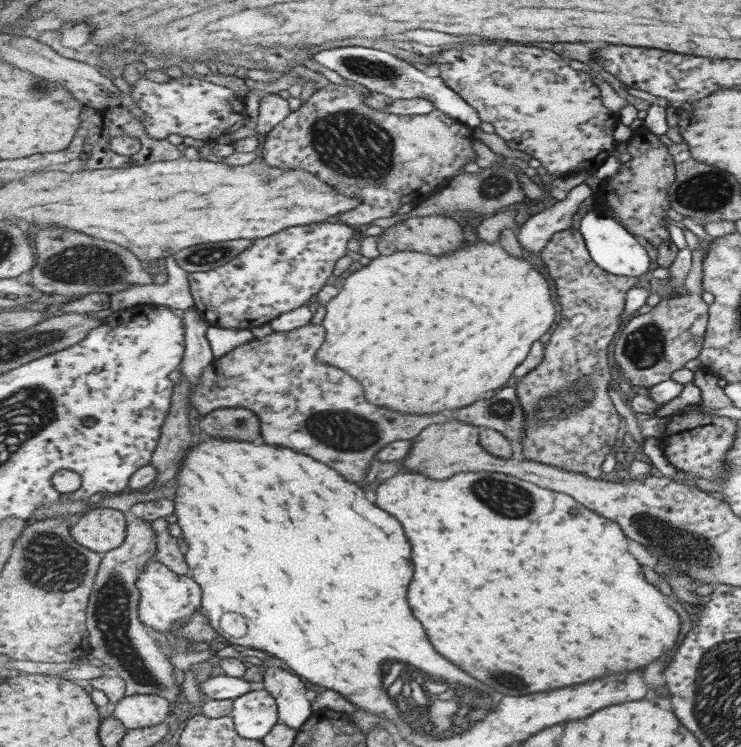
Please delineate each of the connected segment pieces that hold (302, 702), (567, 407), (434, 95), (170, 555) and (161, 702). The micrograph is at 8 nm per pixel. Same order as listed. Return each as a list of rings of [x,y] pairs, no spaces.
[[[266,666],[264,688],[278,701],[279,720],[298,731],[313,717],[312,696],[300,675],[277,666]]]
[[[577,228],[555,232],[539,256],[554,280],[561,312],[559,324],[556,324],[546,345],[543,362],[527,376],[518,378],[513,383],[526,412],[526,434],[520,442],[523,456],[601,479],[605,475],[601,468],[607,460],[607,454],[619,446],[617,434],[620,434],[621,428],[621,416],[607,391],[611,388],[611,374],[614,374],[607,346],[613,342],[621,326],[623,317],[620,314],[625,310],[628,292],[641,282],[641,277],[618,275],[599,266],[588,250],[583,233]]]
[[[363,46],[336,47],[323,50],[313,55],[313,60],[322,66],[334,70],[341,77],[352,82],[357,82],[368,88],[373,93],[388,96],[393,101],[398,99],[425,98],[433,102],[437,109],[458,122],[465,123],[470,127],[480,127],[482,120],[479,114],[470,106],[463,97],[455,92],[444,80],[443,74],[433,77],[425,70],[418,70],[405,60],[384,52],[381,48]]]
[[[163,517],[152,522],[155,532],[158,534],[158,553],[155,560],[166,564],[172,571],[180,575],[190,575],[190,564],[185,554],[181,552],[181,546],[177,538],[169,534],[169,522]]]
[[[133,694],[118,702],[113,715],[131,730],[163,724],[171,710],[172,702],[161,695]]]

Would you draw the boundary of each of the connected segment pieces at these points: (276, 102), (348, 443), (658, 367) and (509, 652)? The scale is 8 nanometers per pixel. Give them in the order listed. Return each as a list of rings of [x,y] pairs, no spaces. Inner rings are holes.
[[[277,91],[264,93],[260,98],[256,132],[267,136],[291,115],[291,108],[285,98],[277,95]]]
[[[309,323],[291,332],[272,332],[236,348],[221,358],[215,358],[203,371],[199,387],[193,390],[194,408],[203,416],[218,409],[241,407],[252,410],[262,420],[264,443],[286,446],[313,456],[315,460],[330,465],[353,483],[367,476],[371,462],[387,444],[395,440],[413,440],[428,426],[443,424],[451,419],[445,414],[431,414],[431,416],[399,414],[389,408],[379,408],[369,404],[365,400],[363,386],[355,378],[351,378],[342,368],[337,368],[334,364],[318,360],[318,352],[326,339],[327,332],[322,323],[320,325]]]
[[[699,240],[699,248],[693,249],[691,253],[691,267],[684,279],[684,286],[689,293],[679,295],[671,299],[660,299],[659,304],[654,306],[648,313],[636,314],[624,327],[615,345],[614,362],[620,367],[622,374],[630,381],[630,385],[644,386],[650,388],[660,382],[670,380],[670,374],[683,368],[687,360],[693,360],[699,354],[704,332],[708,321],[708,304],[705,303],[700,294],[703,292],[700,287],[701,261],[705,247],[708,247],[706,240]]]
[[[485,470],[462,472],[447,480],[433,480],[421,472],[395,474],[393,478],[381,481],[381,486],[376,488],[376,492],[379,496],[377,498],[379,508],[403,520],[403,528],[407,528],[407,536],[415,548],[415,580],[411,582],[409,592],[415,616],[423,620],[423,626],[427,628],[427,634],[431,636],[431,642],[435,644],[439,654],[447,656],[459,668],[465,668],[477,680],[493,686],[497,692],[509,696],[525,696],[553,688],[585,684],[603,678],[607,674],[647,668],[651,662],[659,660],[659,656],[675,650],[675,640],[680,629],[679,616],[667,604],[663,604],[663,596],[657,592],[653,584],[647,582],[641,564],[629,552],[629,540],[621,530],[622,525],[587,508],[575,497],[564,492],[541,488],[517,476]]]

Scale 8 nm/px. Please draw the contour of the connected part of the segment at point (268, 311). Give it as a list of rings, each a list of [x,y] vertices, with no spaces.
[[[327,222],[286,228],[275,236],[253,240],[249,250],[225,266],[207,272],[189,273],[190,289],[196,302],[195,308],[211,327],[250,329],[263,326],[286,312],[305,306],[321,292],[325,284],[331,284],[337,262],[347,257],[349,240],[358,235],[357,230],[351,225]]]

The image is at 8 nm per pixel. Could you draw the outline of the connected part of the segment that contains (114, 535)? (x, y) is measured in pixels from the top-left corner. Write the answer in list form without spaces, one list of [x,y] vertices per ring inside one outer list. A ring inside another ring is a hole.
[[[97,508],[82,515],[72,526],[79,544],[98,553],[114,551],[126,542],[130,521],[123,511]]]

